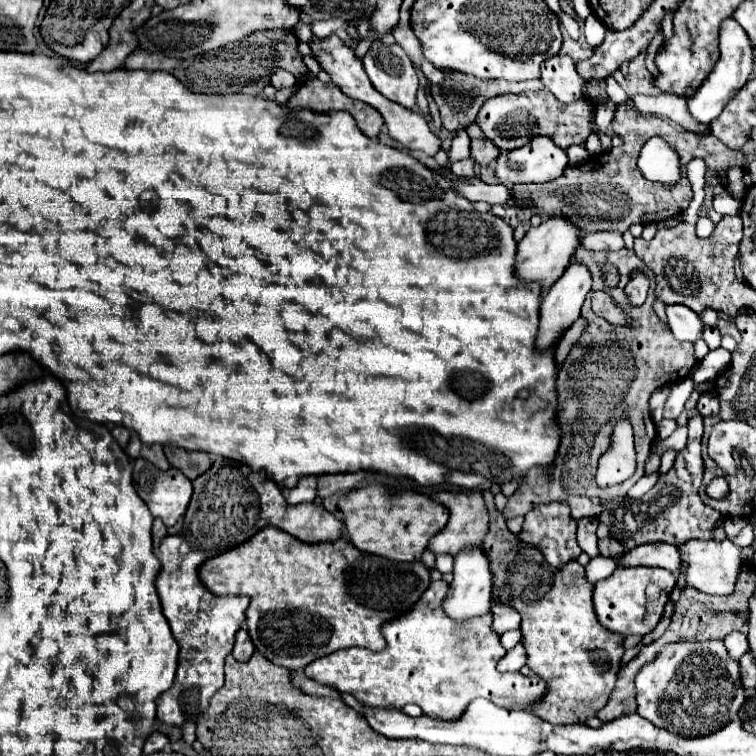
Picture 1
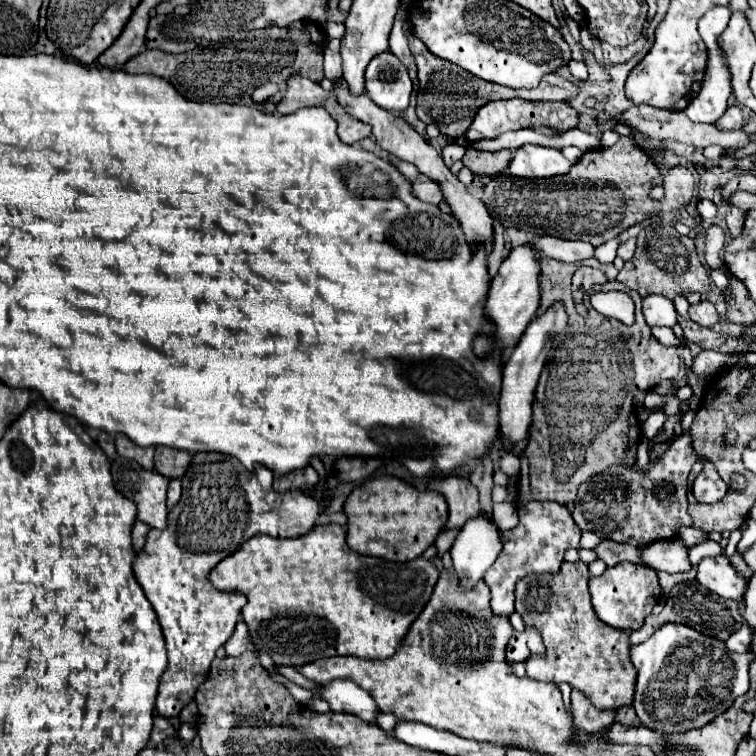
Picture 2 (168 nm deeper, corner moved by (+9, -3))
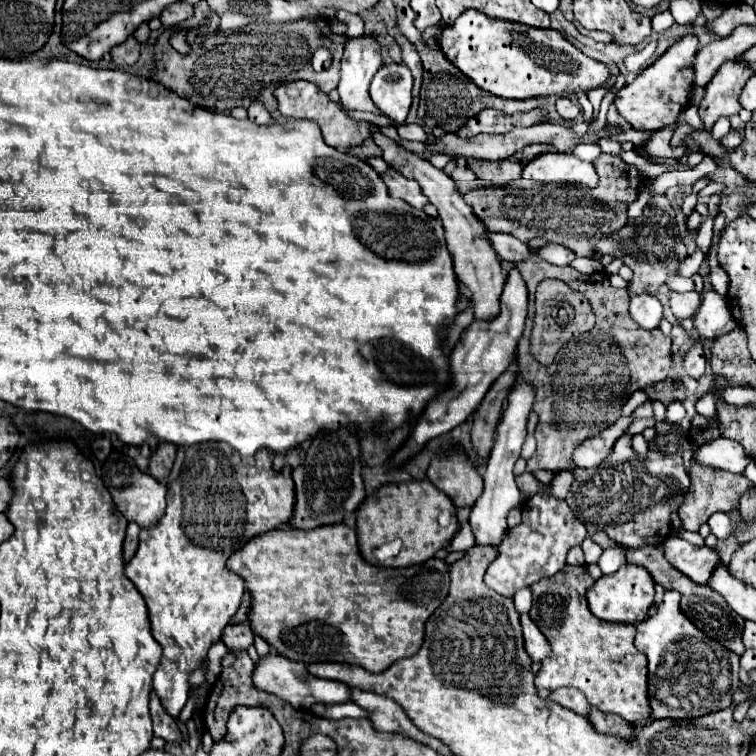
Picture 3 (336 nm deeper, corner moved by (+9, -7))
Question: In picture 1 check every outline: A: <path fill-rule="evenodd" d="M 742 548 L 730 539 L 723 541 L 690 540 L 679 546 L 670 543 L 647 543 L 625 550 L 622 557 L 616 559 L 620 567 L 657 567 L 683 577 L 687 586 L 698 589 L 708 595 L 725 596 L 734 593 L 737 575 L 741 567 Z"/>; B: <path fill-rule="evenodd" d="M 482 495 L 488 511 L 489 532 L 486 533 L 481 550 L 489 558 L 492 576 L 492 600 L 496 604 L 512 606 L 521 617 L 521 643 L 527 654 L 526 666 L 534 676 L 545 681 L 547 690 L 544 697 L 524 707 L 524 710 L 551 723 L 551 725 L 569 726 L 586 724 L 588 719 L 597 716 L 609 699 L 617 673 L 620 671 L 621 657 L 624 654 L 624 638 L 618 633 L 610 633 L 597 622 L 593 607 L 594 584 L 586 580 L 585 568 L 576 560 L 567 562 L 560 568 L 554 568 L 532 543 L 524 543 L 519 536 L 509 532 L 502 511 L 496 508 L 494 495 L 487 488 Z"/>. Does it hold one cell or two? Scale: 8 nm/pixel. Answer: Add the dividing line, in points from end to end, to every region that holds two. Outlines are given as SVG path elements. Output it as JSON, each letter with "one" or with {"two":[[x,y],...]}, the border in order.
{"A":{"two":[[677,546],[680,559],[677,574]]},"B":"one"}

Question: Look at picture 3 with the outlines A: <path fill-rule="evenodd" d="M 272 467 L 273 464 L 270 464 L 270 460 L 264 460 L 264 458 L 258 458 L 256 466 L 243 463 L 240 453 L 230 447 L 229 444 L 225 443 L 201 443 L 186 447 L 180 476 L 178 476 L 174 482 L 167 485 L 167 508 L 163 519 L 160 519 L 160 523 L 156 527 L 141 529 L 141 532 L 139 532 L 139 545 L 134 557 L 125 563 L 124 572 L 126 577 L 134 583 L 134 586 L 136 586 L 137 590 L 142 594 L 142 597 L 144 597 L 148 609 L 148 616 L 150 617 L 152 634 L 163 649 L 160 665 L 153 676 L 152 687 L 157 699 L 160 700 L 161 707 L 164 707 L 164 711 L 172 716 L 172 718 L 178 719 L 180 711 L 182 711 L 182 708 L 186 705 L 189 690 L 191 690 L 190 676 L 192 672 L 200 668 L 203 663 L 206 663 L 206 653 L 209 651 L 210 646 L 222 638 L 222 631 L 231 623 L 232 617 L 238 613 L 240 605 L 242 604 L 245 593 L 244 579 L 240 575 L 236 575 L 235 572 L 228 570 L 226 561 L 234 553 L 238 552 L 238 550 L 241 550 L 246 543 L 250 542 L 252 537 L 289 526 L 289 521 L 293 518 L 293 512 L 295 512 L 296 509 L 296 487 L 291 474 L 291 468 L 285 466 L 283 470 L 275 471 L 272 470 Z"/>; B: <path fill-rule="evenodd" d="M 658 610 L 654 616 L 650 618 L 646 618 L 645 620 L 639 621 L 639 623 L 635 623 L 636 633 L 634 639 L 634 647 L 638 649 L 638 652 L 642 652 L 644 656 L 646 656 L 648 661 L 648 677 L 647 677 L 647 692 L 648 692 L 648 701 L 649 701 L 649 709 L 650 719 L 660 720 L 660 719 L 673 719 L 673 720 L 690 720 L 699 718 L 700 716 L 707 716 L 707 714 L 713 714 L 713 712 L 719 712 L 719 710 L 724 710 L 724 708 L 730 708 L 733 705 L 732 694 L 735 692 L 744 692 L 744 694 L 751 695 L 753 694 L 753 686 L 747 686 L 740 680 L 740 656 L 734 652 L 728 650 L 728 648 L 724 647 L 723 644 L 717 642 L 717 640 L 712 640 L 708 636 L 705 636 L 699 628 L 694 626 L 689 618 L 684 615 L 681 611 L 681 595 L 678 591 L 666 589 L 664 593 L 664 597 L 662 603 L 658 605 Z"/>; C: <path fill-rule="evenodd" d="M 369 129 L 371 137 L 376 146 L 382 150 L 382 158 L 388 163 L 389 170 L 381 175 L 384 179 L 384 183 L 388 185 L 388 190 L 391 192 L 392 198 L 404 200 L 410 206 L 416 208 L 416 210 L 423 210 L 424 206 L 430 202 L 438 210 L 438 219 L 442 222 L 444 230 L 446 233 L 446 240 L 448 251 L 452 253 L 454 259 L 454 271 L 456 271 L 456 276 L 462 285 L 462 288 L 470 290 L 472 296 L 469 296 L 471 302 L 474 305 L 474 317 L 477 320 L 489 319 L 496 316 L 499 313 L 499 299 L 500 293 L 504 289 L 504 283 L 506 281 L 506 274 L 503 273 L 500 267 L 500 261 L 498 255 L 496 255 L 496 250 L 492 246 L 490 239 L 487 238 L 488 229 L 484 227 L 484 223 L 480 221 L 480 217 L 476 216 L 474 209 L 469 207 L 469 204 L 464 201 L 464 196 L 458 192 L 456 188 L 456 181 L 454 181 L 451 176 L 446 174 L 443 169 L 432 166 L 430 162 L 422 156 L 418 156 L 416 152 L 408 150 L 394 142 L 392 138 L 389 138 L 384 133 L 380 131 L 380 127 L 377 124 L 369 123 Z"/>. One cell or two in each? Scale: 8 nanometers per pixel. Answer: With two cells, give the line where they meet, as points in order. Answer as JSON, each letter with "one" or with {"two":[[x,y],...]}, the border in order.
{"A":"one","B":"one","C":{"two":[[389,168],[392,167],[405,177],[414,179],[429,201]]}}

